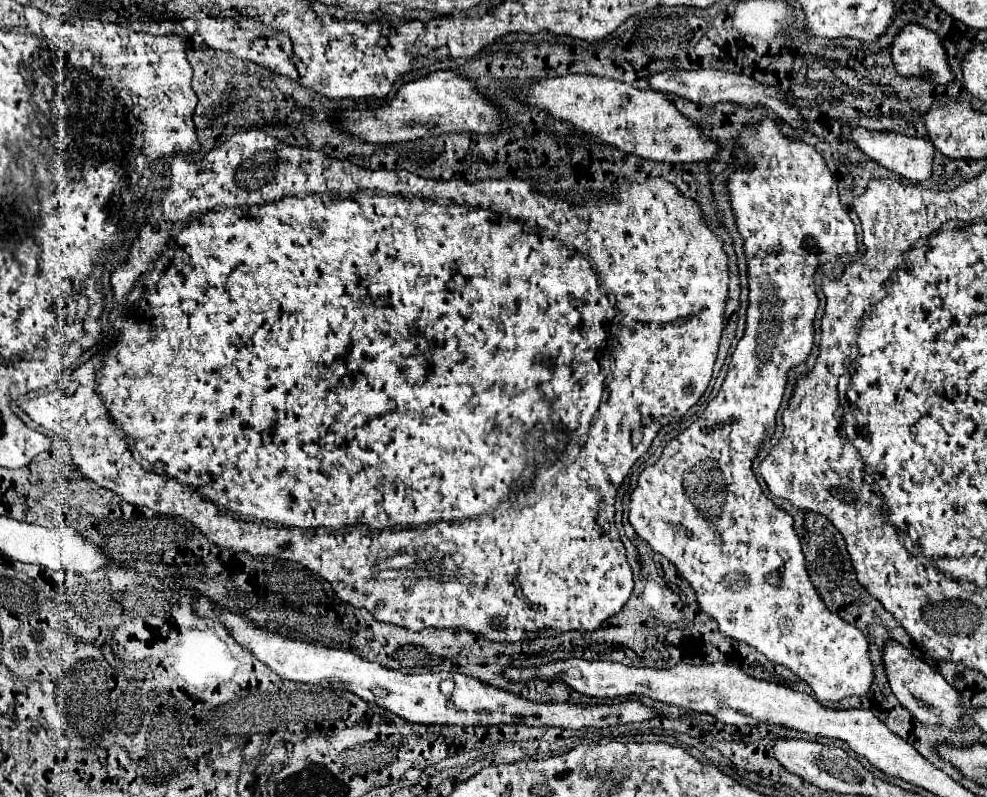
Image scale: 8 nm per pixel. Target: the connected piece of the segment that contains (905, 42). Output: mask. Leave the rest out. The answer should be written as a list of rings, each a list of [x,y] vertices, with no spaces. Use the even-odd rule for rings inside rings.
[[[910,23],[902,29],[902,33],[894,39],[890,51],[892,51],[894,67],[902,77],[932,79],[932,81],[938,81],[938,85],[950,85],[956,79],[956,75],[948,67],[948,55],[946,55],[946,49],[944,49],[942,41],[936,37],[936,33],[924,29],[916,23]]]

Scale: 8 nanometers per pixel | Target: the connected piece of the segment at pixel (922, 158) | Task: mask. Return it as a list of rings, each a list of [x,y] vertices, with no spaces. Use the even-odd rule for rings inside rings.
[[[844,127],[844,137],[850,137],[852,143],[862,149],[870,159],[880,163],[882,167],[914,181],[926,181],[932,175],[932,157],[934,157],[934,145],[928,139],[918,139],[918,137],[906,137],[900,133],[878,133],[878,131],[868,131],[862,127]]]

